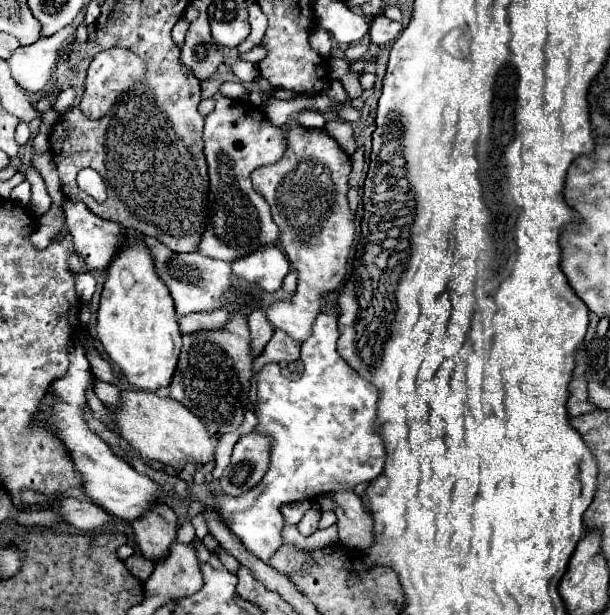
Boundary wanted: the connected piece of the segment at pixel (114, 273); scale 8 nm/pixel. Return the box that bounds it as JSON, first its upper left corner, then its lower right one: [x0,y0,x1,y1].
[96,230,182,392]

